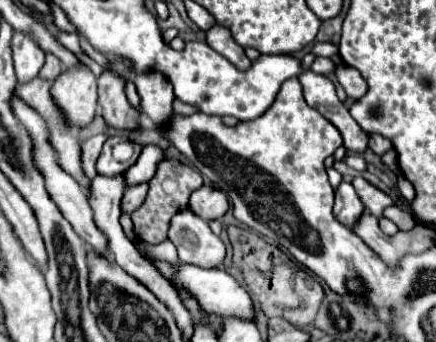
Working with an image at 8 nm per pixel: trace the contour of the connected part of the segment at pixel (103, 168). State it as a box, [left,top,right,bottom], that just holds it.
[96,137,142,177]

